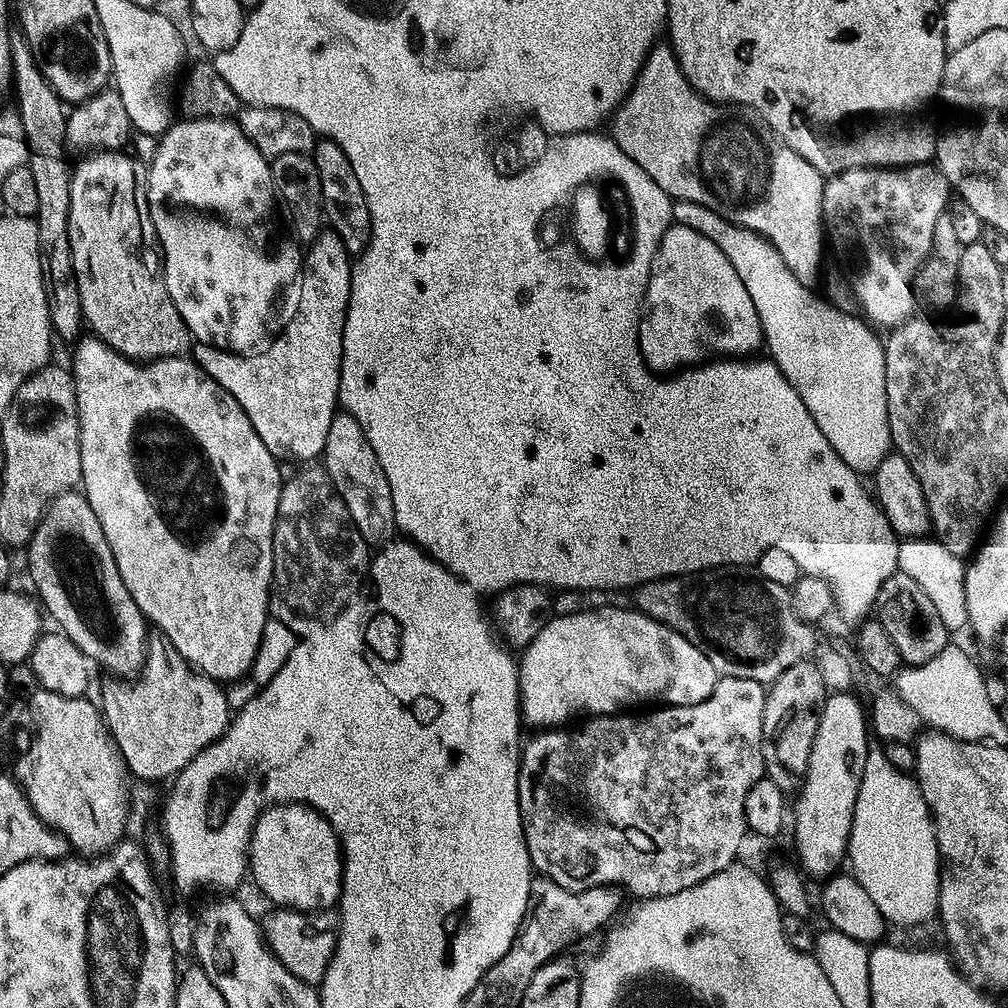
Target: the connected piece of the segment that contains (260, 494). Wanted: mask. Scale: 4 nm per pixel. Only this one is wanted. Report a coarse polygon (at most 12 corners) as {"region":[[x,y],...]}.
{"region":[[189,357],[70,364],[82,493],[147,623],[247,677],[277,457]]}

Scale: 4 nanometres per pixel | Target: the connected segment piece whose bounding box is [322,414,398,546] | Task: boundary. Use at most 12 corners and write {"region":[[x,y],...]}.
{"region":[[333,415],[323,471],[370,546],[398,532],[360,423]]}

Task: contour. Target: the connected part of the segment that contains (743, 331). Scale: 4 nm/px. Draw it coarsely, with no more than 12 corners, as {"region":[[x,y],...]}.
{"region":[[664,232],[638,320],[653,373],[764,344],[738,270]]}

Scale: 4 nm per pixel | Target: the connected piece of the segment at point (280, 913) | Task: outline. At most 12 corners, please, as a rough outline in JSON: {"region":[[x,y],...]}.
{"region":[[276,906],[259,921],[268,949],[318,986],[336,949],[332,910]]}

